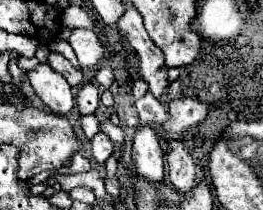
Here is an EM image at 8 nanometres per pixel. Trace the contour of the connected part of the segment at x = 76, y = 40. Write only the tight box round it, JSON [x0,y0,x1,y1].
[68,29,104,69]

